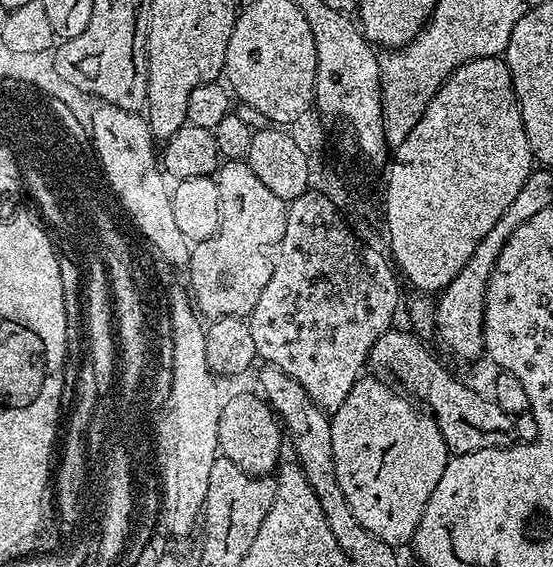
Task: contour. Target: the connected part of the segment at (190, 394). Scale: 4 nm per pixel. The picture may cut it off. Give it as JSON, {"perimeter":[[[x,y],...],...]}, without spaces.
{"perimeter":[[[187,294],[171,296],[175,306],[172,325],[172,393],[170,406],[165,413],[160,431],[160,461],[164,474],[164,510],[166,519],[162,526],[182,536],[192,535],[196,529],[193,520],[204,514],[204,502],[210,485],[214,482],[212,470],[220,451],[220,417],[222,402],[216,392],[217,380],[208,364],[209,336],[204,336],[205,324]]]}

